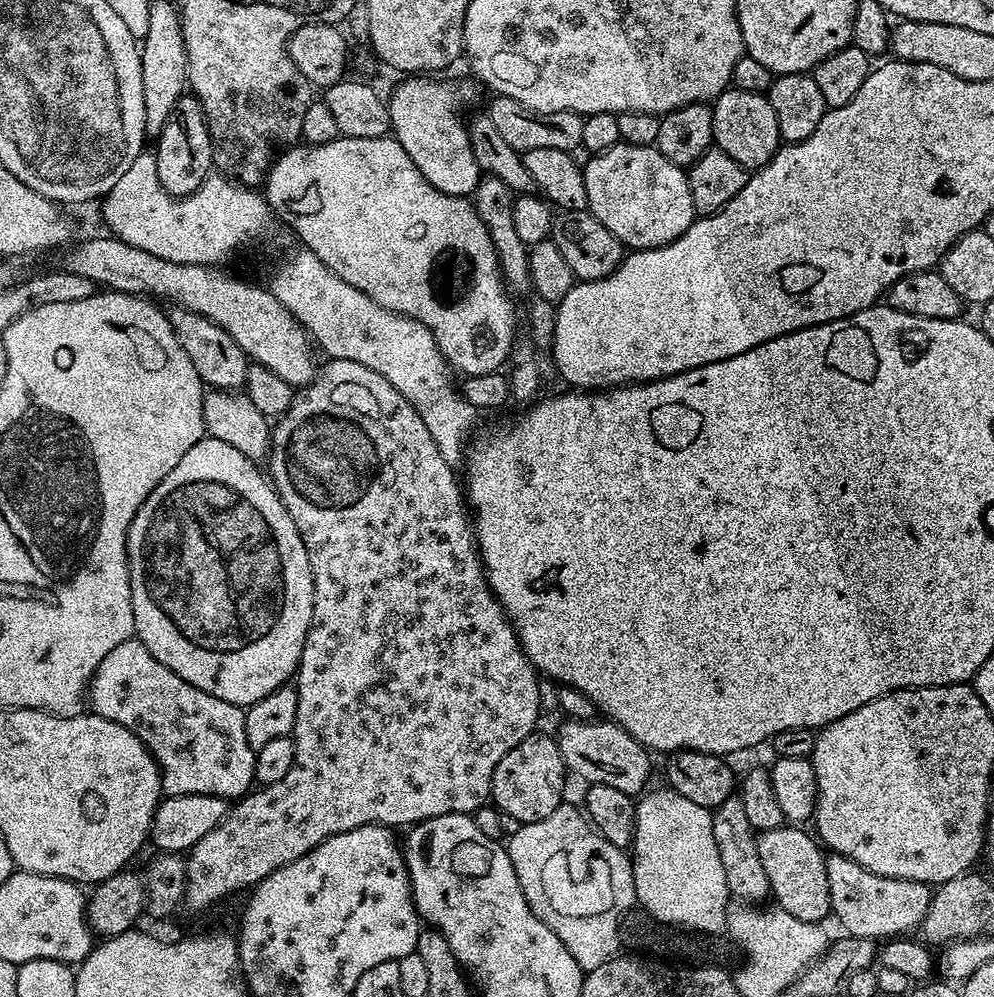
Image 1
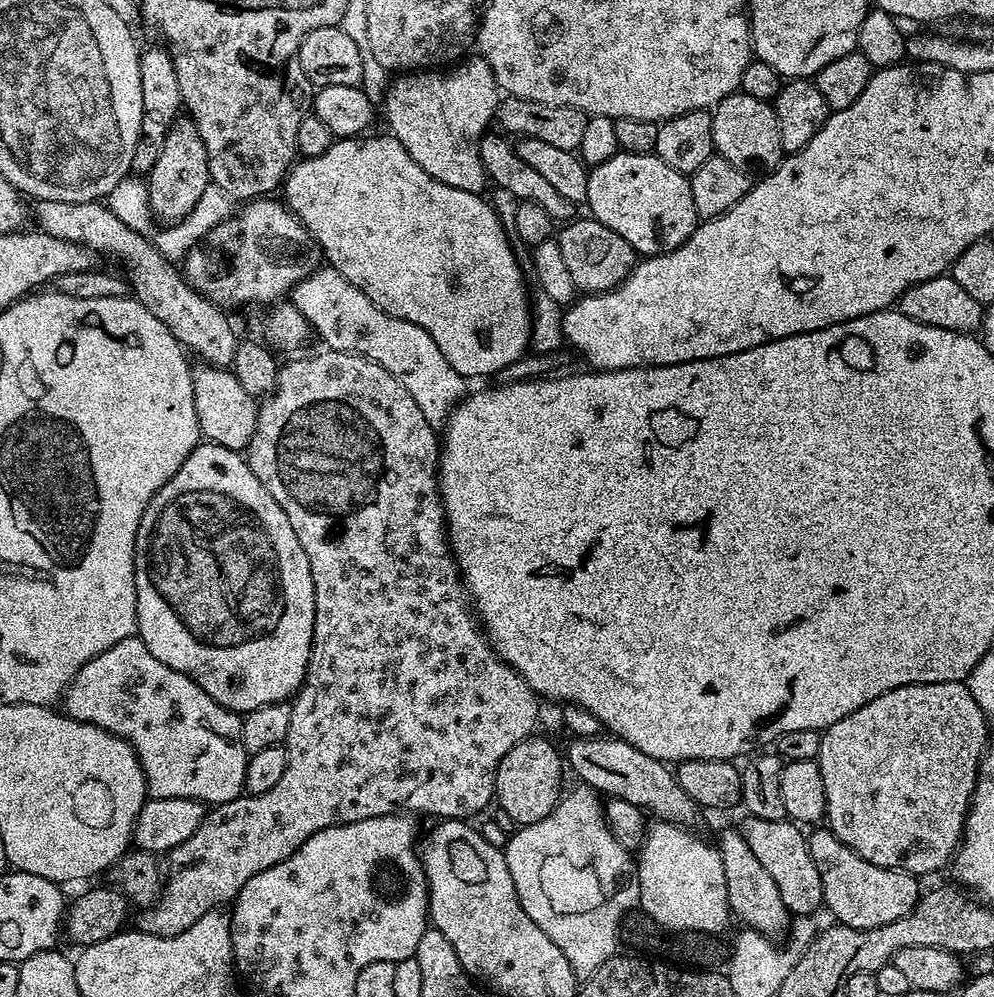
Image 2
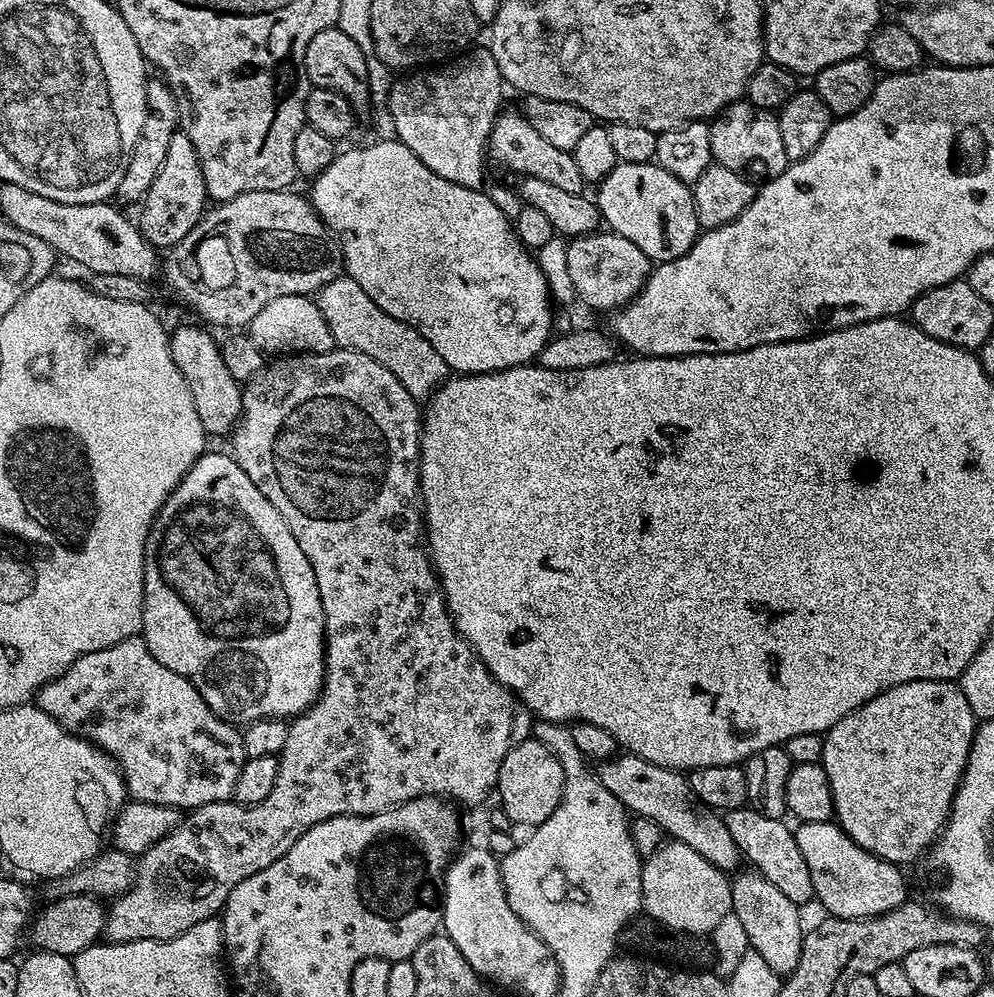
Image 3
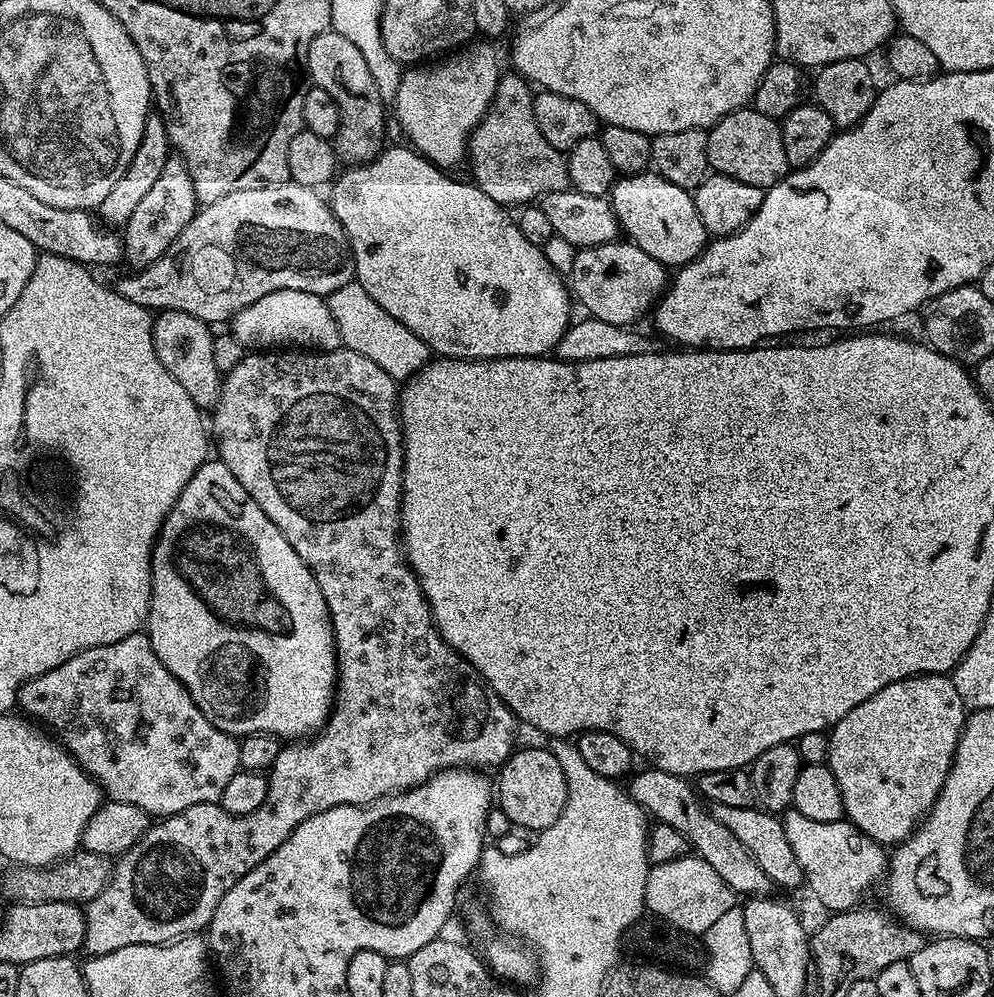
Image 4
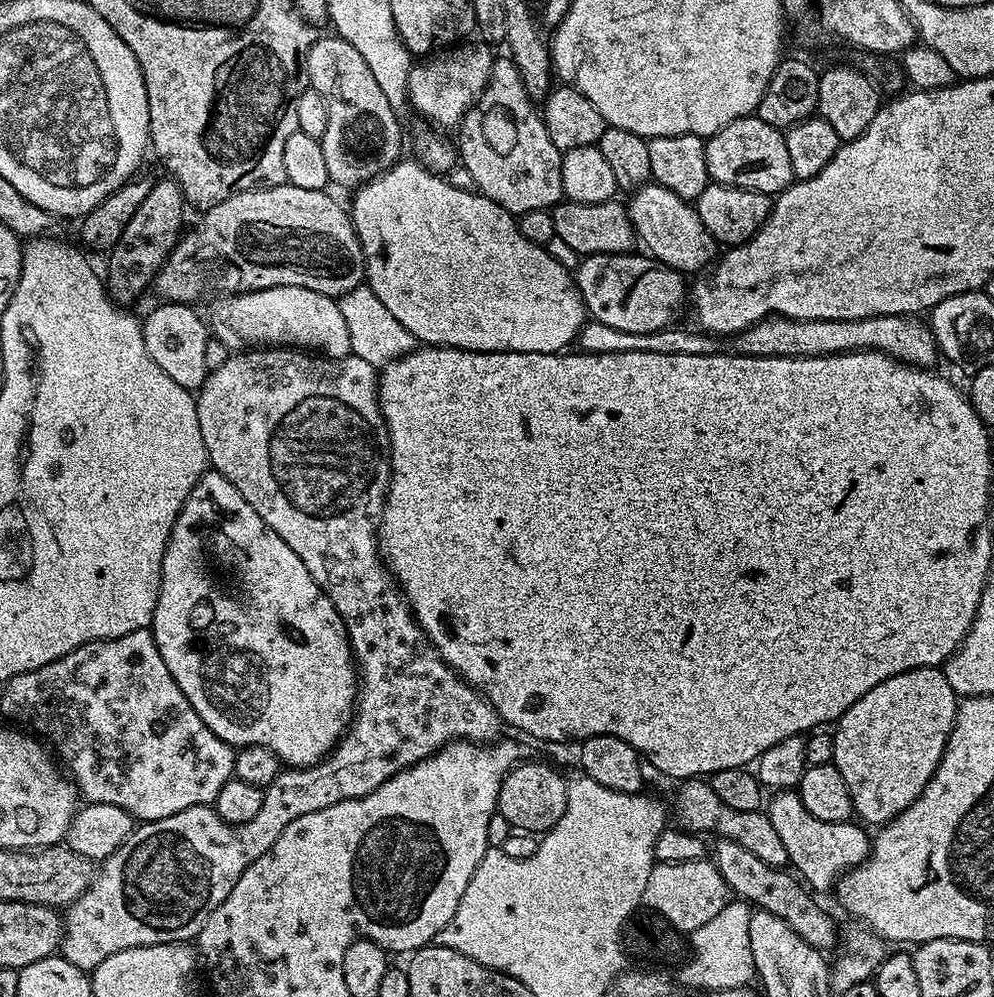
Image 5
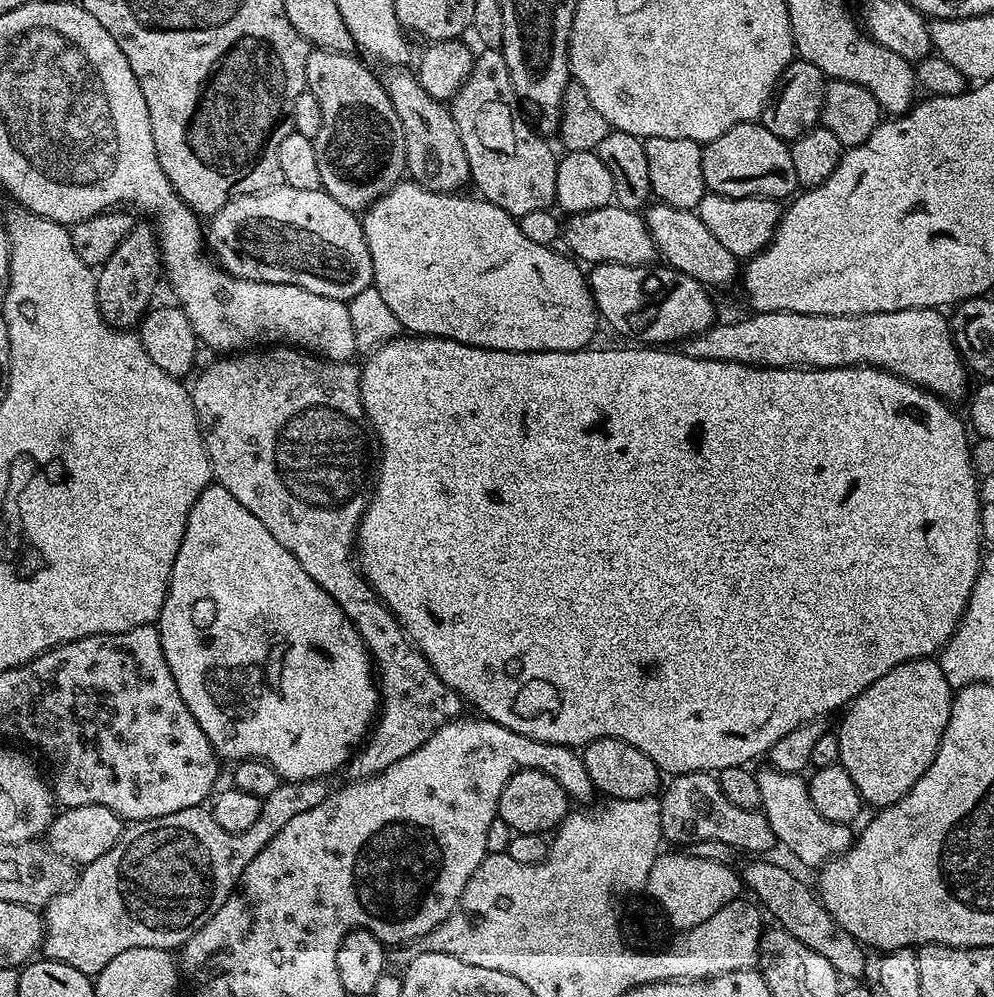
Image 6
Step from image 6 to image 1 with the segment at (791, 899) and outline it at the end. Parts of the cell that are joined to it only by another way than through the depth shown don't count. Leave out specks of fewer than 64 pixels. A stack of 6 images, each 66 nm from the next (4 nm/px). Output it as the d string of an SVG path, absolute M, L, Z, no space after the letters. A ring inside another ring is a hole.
M607 718L565 719L563 723L556 736L556 744L560 747L565 769L570 770L571 775L573 772L581 776L588 784L614 786L614 790L622 790L622 794L633 798L639 797L649 787L653 757L649 749L643 748L622 726Z

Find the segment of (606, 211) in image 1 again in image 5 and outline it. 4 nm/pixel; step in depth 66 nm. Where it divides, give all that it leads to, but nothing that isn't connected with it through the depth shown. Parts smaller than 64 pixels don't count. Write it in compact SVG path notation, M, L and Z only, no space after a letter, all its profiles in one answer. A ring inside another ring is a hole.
M649 182L631 193L629 200L632 201L627 201L626 207L632 229L636 232L639 243L644 243L649 248L645 249L655 259L681 274L703 273L717 259L716 239L710 230L706 230L706 226L702 226L702 218L698 218L695 207L689 201L678 198L674 190L666 190L666 186Z

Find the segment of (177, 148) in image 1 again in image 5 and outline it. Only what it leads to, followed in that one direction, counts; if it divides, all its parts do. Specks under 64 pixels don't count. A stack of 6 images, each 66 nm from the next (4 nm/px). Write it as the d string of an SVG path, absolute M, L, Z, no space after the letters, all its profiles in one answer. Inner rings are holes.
M171 178L157 179L152 185L150 194L146 194L146 199L142 201L142 206L138 206L138 210L134 210L134 218L130 218L130 222L126 225L126 230L122 230L122 238L107 253L108 259L108 276L106 272L106 291L117 304L121 306L131 305L131 300L136 300L144 292L144 287L151 285L155 281L156 275L160 273L160 268L164 265L168 256L176 247L176 241L182 235L184 224L184 208L186 209L186 201L182 190Z

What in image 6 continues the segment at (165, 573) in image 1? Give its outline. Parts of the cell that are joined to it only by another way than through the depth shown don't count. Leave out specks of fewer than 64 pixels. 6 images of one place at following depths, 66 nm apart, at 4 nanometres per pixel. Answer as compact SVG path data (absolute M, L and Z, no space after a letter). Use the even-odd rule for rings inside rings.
M211 483L202 494L198 494L198 502L190 510L186 518L186 530L182 534L182 546L178 546L178 558L174 558L174 570L170 574L168 593L164 599L164 605L160 611L158 621L160 637L162 638L162 650L166 654L166 662L170 666L170 674L174 674L174 682L178 686L178 694L182 694L182 702L194 714L194 722L202 726L202 734L210 738L210 746L216 751L221 761L239 762L241 760L264 760L280 776L281 781L294 780L324 780L331 772L336 772L345 767L356 755L358 749L368 738L368 733L374 727L374 721L378 715L380 706L380 693L378 680L374 675L374 661L368 652L368 647L362 642L358 630L346 618L346 614L302 570L298 558L230 494L221 484Z

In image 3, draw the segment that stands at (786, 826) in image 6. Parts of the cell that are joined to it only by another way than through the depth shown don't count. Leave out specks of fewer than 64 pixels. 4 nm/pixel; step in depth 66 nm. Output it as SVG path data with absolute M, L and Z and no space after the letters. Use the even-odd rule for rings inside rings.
M832 820L826 822L800 822L794 828L796 834L796 841L798 842L798 850L802 850L802 858L806 858L806 867L810 870L810 882L814 882L814 890L816 895L814 897L815 903L821 904L825 908L825 913L828 916L837 916L838 918L846 918L847 920L861 920L862 918L870 918L871 916L881 916L890 910L894 910L900 904L905 903L909 899L908 884L904 881L901 865L891 864L882 858L878 858L874 854L870 854L870 850L862 850L862 846L858 846L858 842L854 842L851 838L840 829L839 824Z

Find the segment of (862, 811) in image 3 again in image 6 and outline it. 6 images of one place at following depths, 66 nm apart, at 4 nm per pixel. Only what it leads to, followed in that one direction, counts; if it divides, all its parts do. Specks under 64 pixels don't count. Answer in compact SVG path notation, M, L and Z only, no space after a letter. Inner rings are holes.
M925 658L894 666L894 670L882 674L878 682L862 690L862 694L847 705L843 713L844 721L838 727L839 764L846 774L850 774L850 778L854 778L854 786L858 786L858 794L865 805L873 804L876 810L890 807L912 789L922 774L926 774L930 762L934 762L934 754L938 754L938 746L950 718L953 695L954 690L946 682L946 674L942 674L939 663L935 659Z

